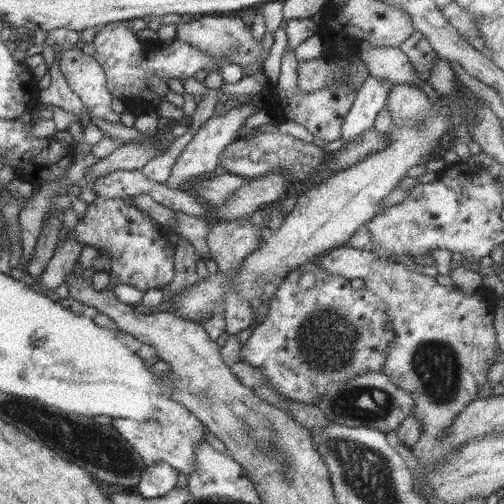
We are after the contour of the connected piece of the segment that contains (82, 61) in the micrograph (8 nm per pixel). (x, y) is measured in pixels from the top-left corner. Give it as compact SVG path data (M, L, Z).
M76 48L63 50L57 58L59 69L63 73L68 87L71 89L71 92L74 92L79 97L83 106L89 110L89 114L111 124L119 123L119 113L115 113L109 107L114 96L107 90L106 76L101 66L95 62L95 59L91 55L81 52L81 49Z

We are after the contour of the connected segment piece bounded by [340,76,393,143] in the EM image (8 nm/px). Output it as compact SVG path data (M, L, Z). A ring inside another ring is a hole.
M367 76L361 84L361 88L357 90L351 108L343 119L341 140L350 143L361 132L371 128L375 116L387 101L387 93L391 87L393 84L387 80L377 80L373 76Z

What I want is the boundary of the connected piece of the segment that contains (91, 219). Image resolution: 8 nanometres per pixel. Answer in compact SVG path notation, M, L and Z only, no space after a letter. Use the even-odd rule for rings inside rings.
M95 197L86 206L82 217L78 218L76 225L70 232L79 244L91 246L106 260L103 267L113 272L117 278L117 284L128 284L139 292L145 292L149 288L161 290L165 284L169 284L175 274L173 269L173 256L175 251L165 243L165 230L155 231L155 221L135 207L135 203L125 204L125 198L101 199Z

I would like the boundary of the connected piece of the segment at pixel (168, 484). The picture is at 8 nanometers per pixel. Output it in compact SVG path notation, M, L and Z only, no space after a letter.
M155 462L151 466L147 464L141 470L141 478L135 484L133 491L139 492L139 495L146 499L157 498L175 487L176 480L177 471L169 464L163 462Z

